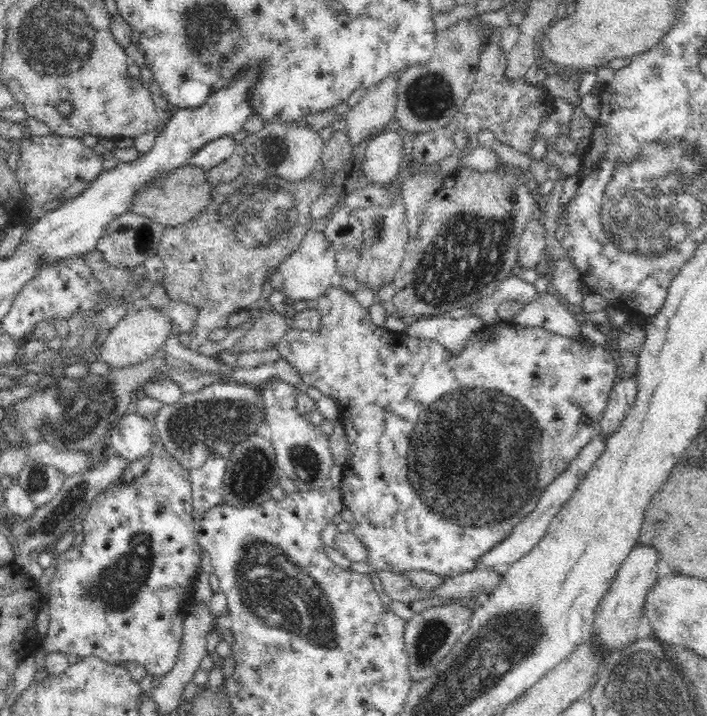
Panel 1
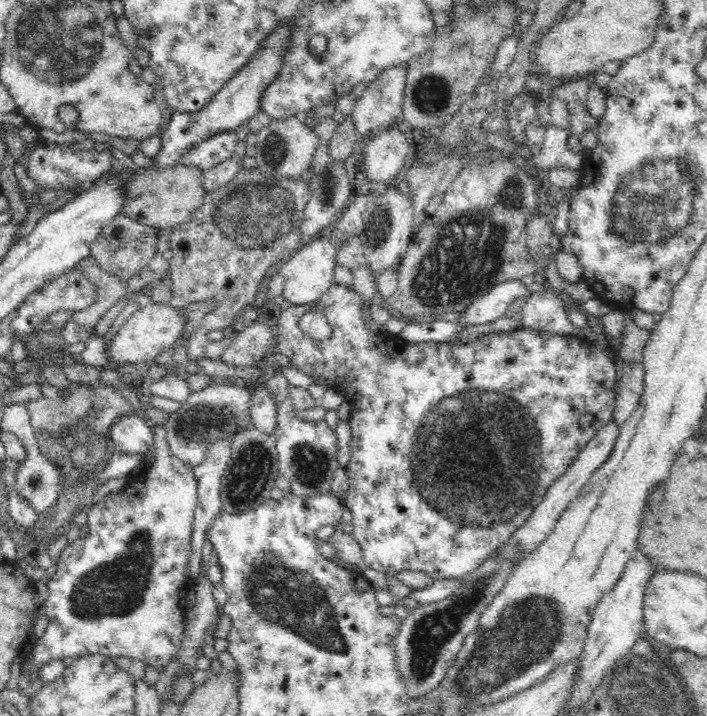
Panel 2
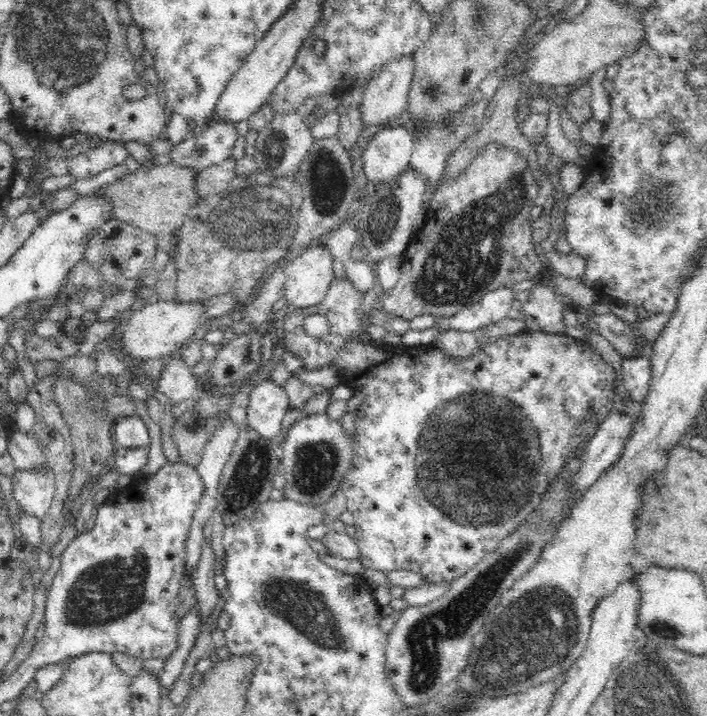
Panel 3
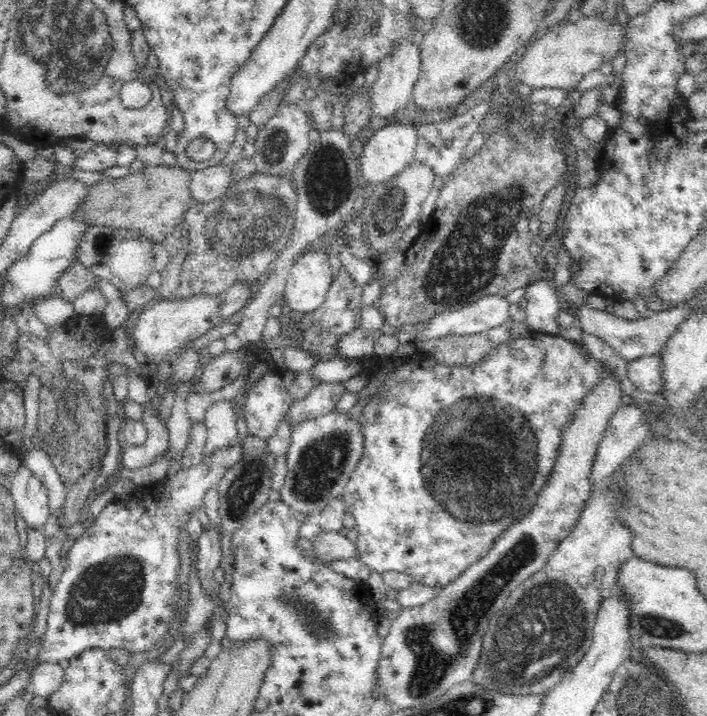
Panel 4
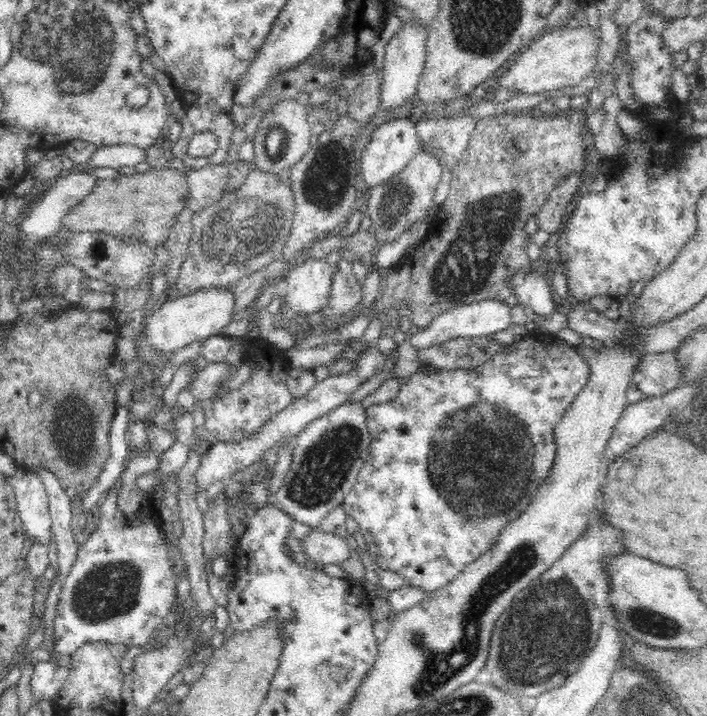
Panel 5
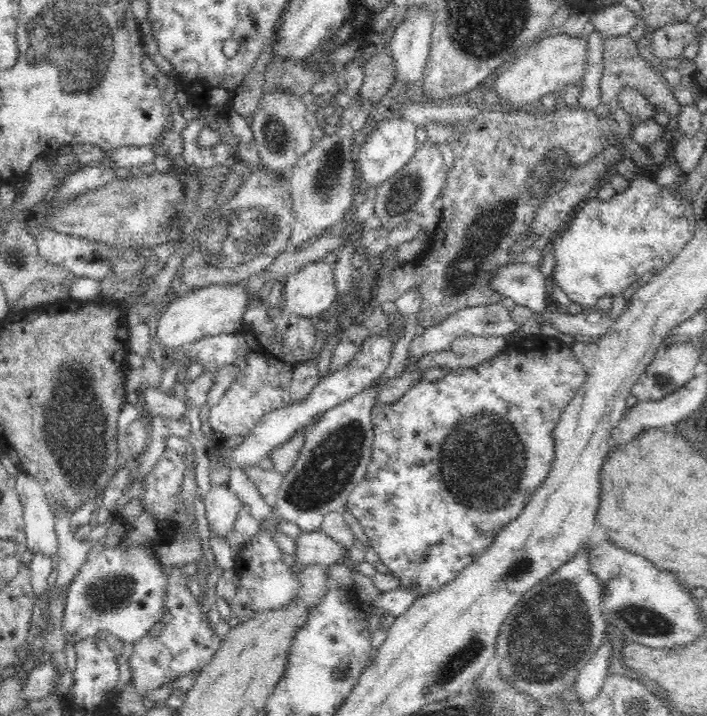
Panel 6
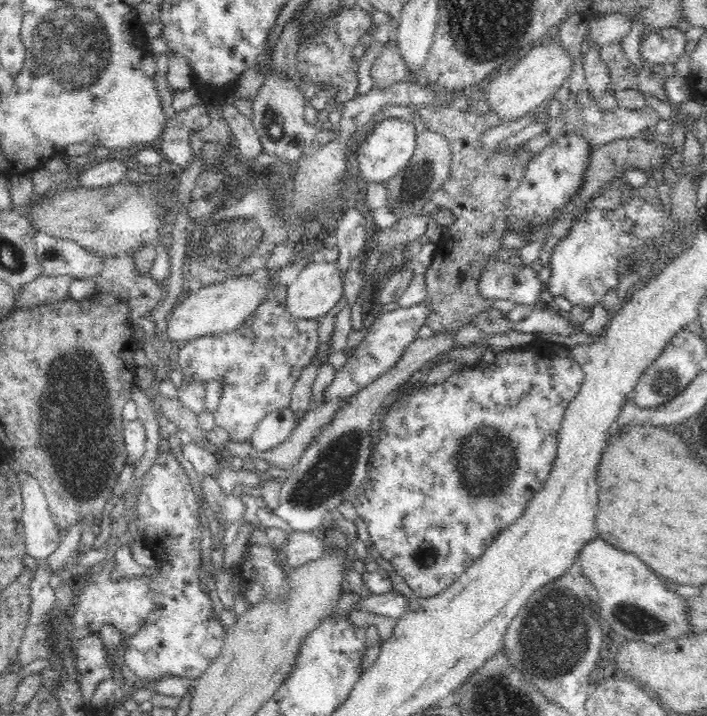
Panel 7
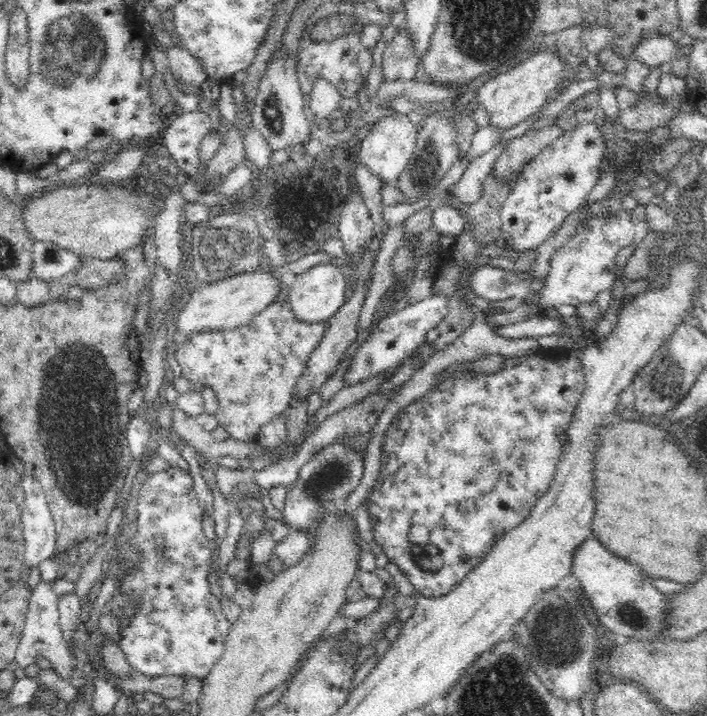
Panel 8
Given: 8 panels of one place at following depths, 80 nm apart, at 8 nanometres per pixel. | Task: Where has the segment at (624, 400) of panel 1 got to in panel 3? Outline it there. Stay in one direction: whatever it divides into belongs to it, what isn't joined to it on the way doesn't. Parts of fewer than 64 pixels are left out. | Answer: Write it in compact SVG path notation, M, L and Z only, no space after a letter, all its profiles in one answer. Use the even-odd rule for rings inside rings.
M644 357L624 359L620 373L623 378L623 385L628 391L630 401L642 403L648 395L651 381L650 358Z

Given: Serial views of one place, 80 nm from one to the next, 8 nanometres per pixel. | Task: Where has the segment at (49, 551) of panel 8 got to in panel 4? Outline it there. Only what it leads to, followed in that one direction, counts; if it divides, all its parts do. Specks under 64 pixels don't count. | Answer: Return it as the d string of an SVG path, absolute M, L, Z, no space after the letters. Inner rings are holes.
M24 465L11 476L10 481L16 512L25 520L28 527L46 532L44 526L51 512L44 484Z

